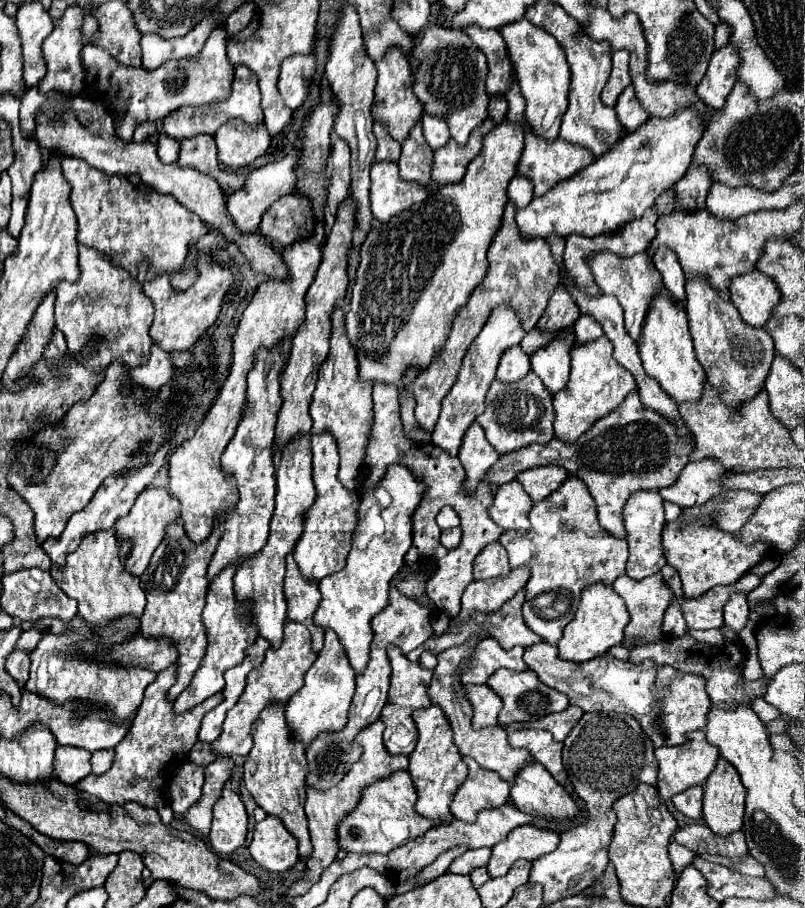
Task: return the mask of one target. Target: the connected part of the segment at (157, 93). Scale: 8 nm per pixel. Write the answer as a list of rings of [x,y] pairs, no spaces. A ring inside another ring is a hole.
[[[216,27],[210,33],[198,57],[188,57],[188,59],[178,59],[178,61],[172,59],[154,71],[146,71],[142,67],[120,65],[102,47],[94,47],[94,45],[86,45],[82,49],[82,55],[84,55],[82,59],[86,67],[88,85],[94,85],[94,89],[104,91],[106,95],[104,99],[108,105],[114,105],[114,103],[128,105],[126,117],[116,123],[118,137],[128,143],[132,141],[136,125],[142,121],[164,119],[172,109],[178,109],[182,105],[190,105],[190,107],[212,105],[212,103],[224,101],[228,93],[232,93],[234,67],[226,55],[226,29],[224,27]],[[100,67],[112,67],[112,75],[100,73]]]

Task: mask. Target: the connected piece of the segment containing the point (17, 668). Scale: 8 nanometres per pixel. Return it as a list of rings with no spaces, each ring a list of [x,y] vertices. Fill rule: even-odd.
[[[12,651],[12,655],[6,659],[6,669],[8,673],[16,679],[20,687],[26,685],[28,681],[28,669],[30,669],[30,657],[24,651]]]

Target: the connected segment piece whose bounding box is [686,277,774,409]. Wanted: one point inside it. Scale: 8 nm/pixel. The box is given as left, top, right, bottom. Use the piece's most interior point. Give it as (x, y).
(736, 357)

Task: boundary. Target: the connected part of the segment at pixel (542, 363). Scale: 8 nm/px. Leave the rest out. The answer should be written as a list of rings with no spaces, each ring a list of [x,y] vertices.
[[[568,329],[548,347],[530,355],[532,371],[542,379],[550,395],[556,395],[568,383],[570,375],[570,345],[574,343],[574,331]]]

